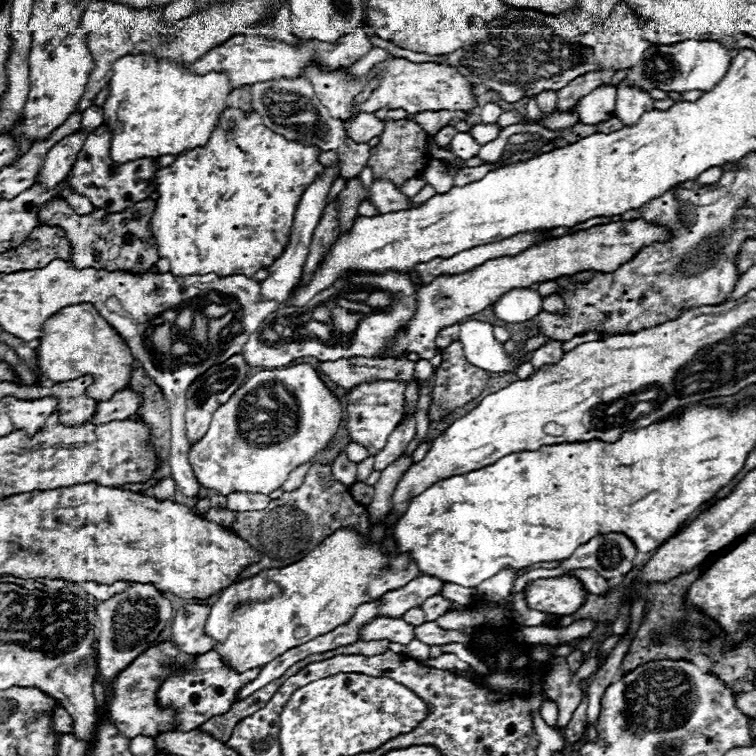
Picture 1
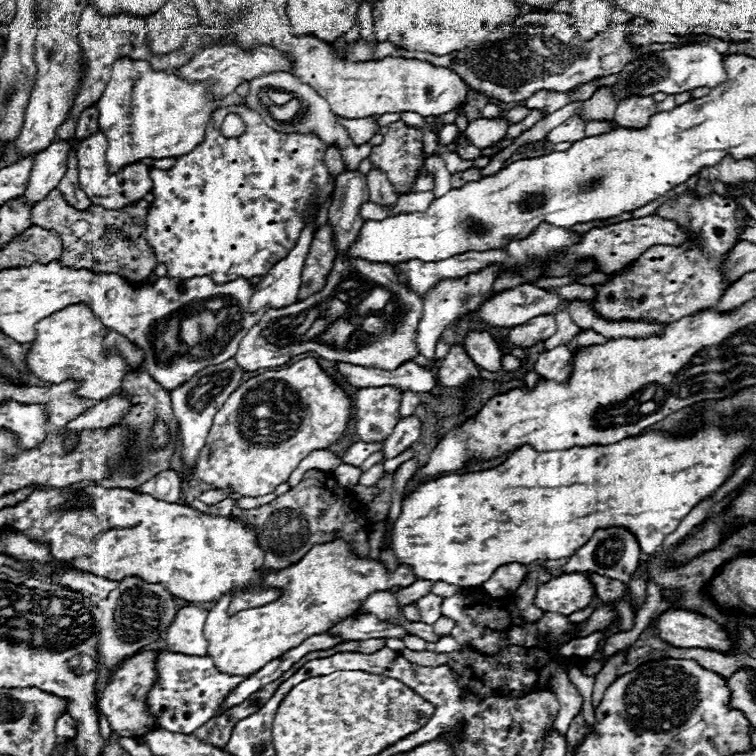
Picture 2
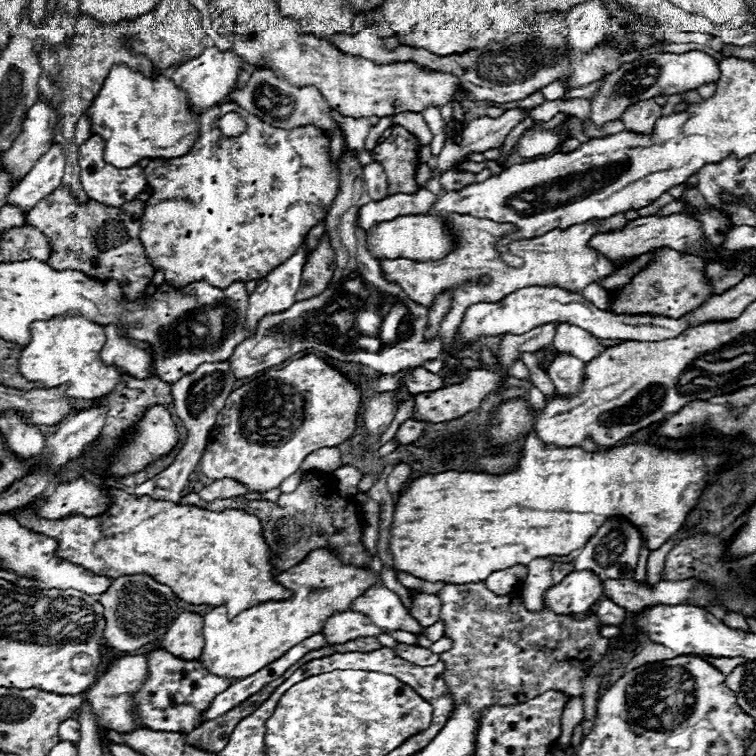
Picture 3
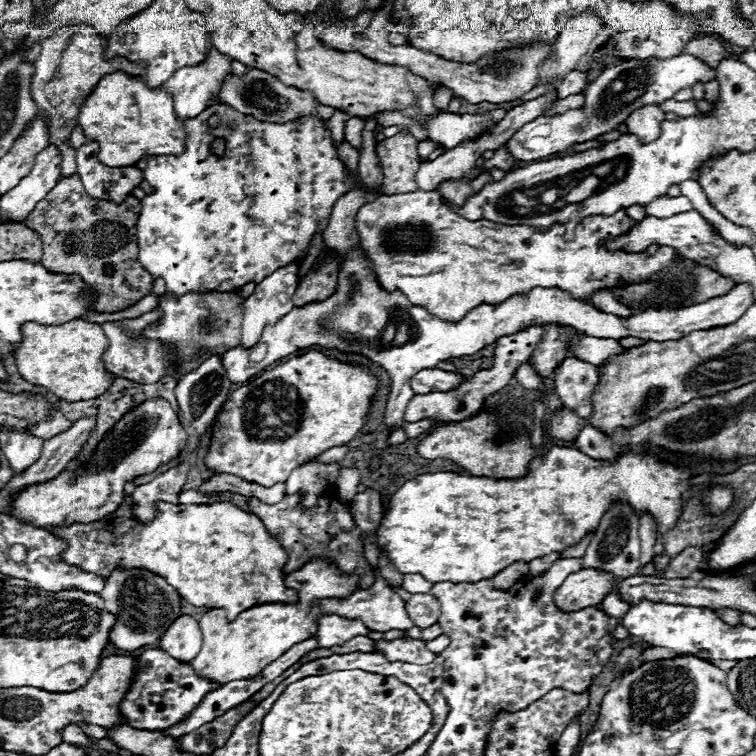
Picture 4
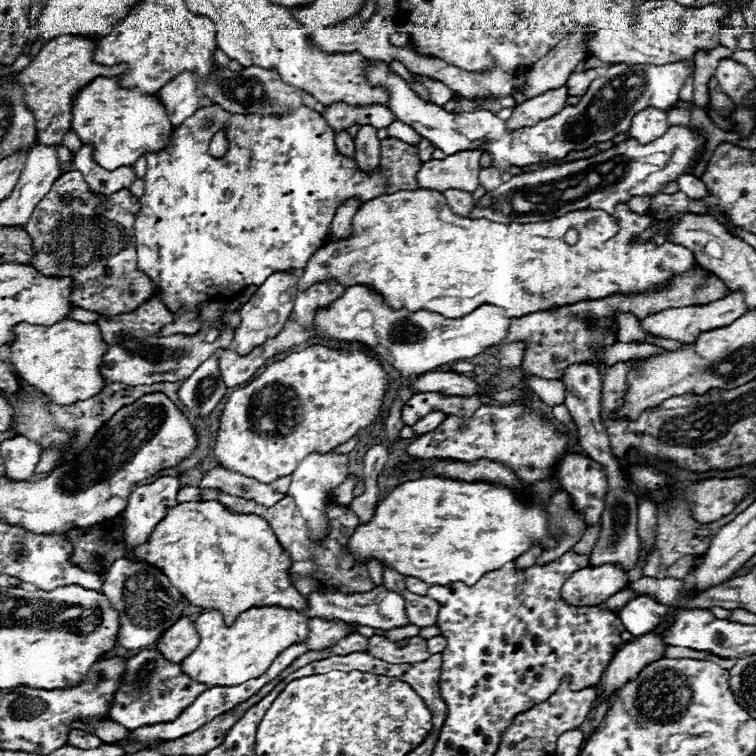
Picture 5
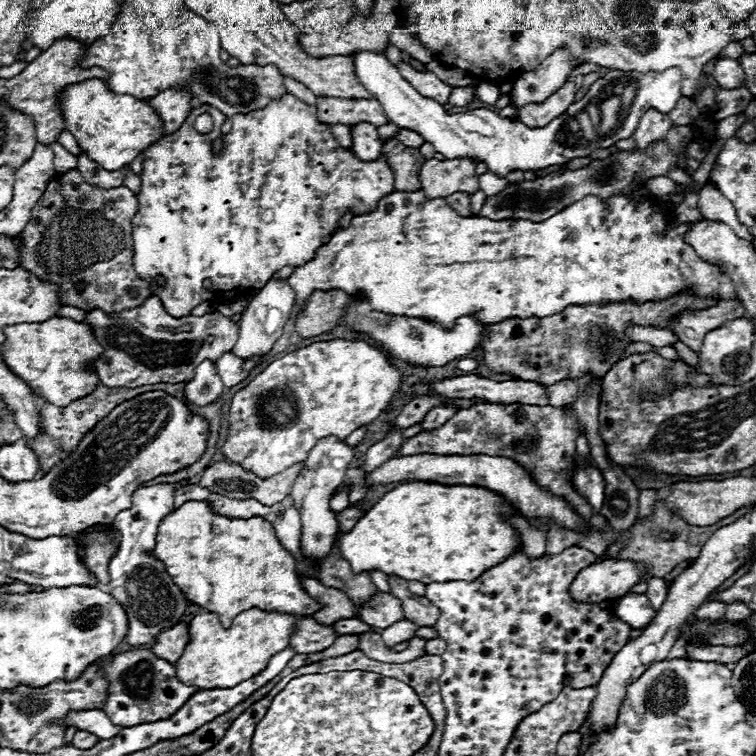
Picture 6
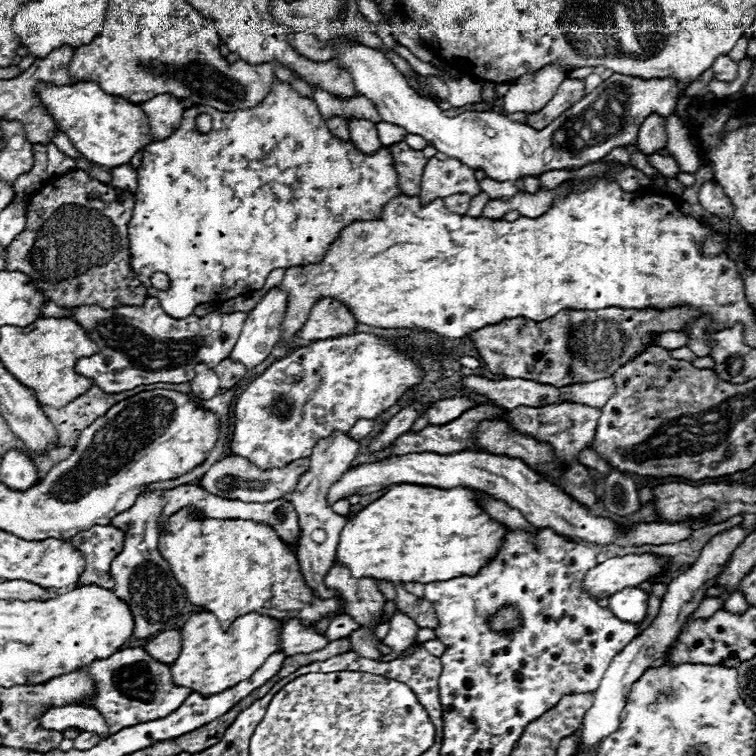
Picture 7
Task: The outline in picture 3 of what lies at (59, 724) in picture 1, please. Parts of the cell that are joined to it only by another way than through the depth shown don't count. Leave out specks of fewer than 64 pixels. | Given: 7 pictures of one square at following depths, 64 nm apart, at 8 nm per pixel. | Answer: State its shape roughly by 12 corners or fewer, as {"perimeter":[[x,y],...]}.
{"perimeter":[[64,720],[58,736],[72,744],[80,742],[80,722]]}

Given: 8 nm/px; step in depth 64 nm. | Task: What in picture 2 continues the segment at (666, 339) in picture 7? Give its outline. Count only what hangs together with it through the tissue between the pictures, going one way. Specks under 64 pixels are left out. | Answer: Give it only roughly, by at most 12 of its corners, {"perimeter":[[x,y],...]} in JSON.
{"perimeter":[[584,284],[546,288],[564,298],[594,300],[596,288]]}

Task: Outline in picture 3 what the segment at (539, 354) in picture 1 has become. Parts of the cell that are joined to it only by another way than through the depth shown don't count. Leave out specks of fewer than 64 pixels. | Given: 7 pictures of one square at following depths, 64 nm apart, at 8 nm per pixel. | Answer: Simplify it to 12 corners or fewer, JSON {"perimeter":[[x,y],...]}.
{"perimeter":[[558,354],[546,368],[556,392],[576,396],[584,382],[584,362]]}

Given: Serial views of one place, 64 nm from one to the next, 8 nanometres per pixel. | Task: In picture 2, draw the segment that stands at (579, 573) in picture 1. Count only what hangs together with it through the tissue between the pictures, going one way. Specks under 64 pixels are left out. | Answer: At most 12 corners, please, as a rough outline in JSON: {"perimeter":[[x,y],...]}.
{"perimeter":[[590,574],[596,596],[604,602],[620,602],[628,584]]}

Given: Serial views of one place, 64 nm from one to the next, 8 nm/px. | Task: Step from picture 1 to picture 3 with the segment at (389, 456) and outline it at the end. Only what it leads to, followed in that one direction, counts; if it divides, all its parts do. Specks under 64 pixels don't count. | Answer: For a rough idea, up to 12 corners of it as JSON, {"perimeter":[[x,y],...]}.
{"perimeter":[[406,420],[396,432],[398,446],[416,442],[426,422]]}

